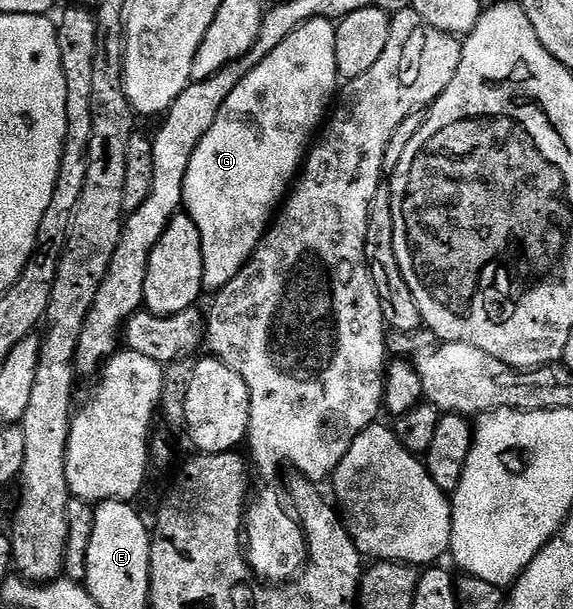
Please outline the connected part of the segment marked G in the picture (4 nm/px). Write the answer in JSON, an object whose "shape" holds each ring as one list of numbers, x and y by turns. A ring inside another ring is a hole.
{"shape":[[315,18,302,24,298,32,290,32,290,36,286,36,286,40,282,40,282,44,278,44,278,48,274,48,258,68,248,73,230,96,226,96,218,120,214,120,210,132,202,136,202,144,198,144,194,156,190,156,183,209,194,220,202,240,205,291,220,290,242,272,302,169,310,143,321,129,338,90,336,28,333,19]]}

